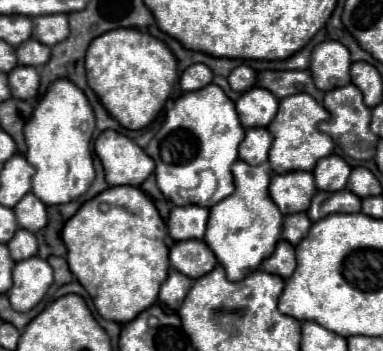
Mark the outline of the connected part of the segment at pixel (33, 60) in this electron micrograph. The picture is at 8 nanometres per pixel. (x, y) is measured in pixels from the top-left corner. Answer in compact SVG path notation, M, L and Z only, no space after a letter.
M33 38L17 46L17 60L19 64L25 66L41 66L49 60L49 56L51 56L51 48L43 46L41 42L35 42Z

